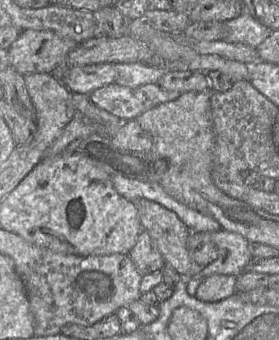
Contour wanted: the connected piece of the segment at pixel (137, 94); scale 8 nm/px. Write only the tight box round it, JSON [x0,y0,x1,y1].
[88,84,179,120]

